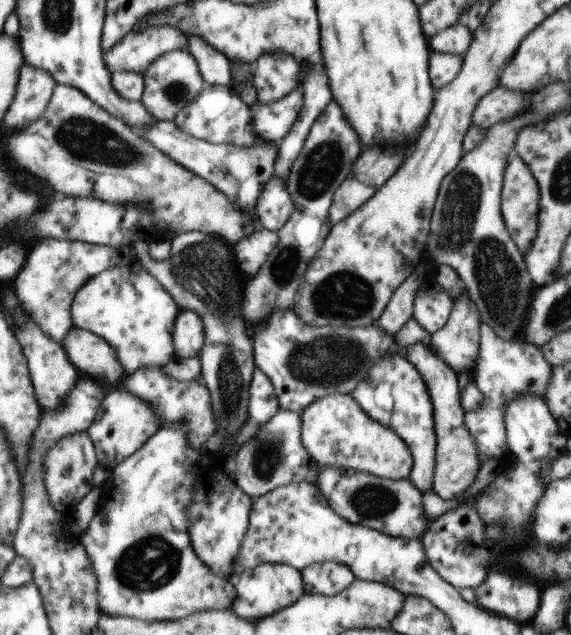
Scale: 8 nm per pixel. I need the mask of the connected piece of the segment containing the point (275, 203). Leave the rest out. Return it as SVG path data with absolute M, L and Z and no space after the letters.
M273 176L257 202L256 216L260 228L279 231L293 213L294 205L285 180Z

